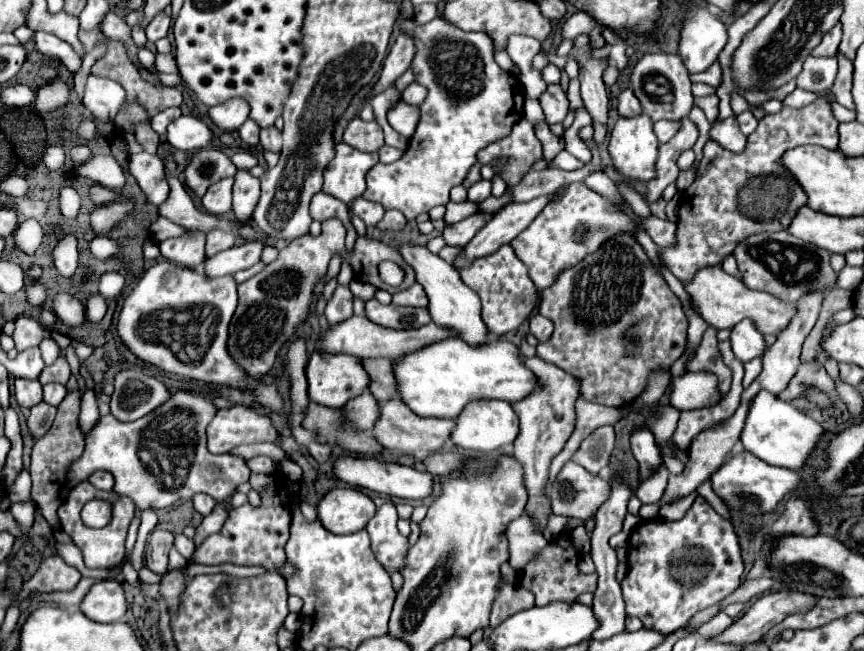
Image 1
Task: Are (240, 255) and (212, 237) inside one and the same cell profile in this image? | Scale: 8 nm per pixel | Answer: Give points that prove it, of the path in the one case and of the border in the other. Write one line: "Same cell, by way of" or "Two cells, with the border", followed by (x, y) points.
Two cells, with the border (206, 257), (216, 256), (219, 252), (228, 250), (229, 248), (234, 248), (238, 244)

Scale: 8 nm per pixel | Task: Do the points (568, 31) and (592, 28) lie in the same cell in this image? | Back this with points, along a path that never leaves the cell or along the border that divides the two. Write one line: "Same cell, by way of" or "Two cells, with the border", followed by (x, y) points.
Same cell, by way of (580, 26)

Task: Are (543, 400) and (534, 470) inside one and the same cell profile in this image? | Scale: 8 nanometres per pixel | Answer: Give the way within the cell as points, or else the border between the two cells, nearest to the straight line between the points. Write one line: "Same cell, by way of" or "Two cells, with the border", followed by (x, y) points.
Same cell, by way of (537, 422), (530, 465)

